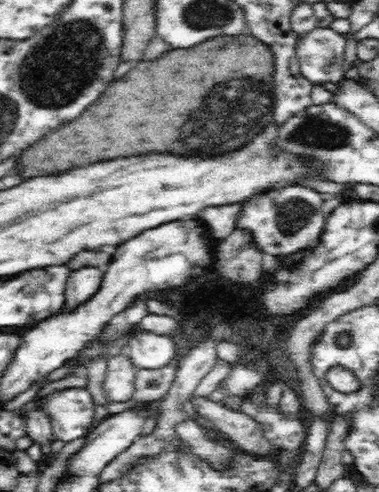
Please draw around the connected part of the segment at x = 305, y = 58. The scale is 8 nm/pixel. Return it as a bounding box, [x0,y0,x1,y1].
[295,27,347,83]

